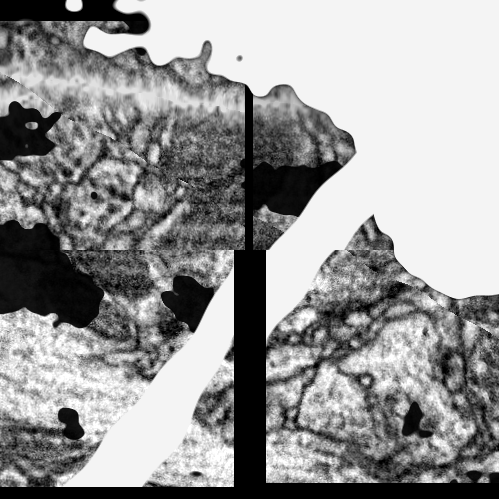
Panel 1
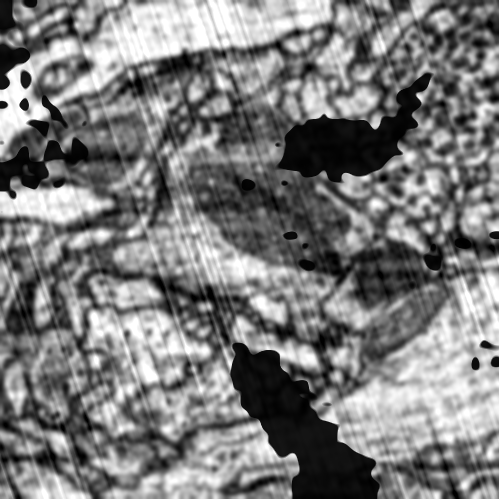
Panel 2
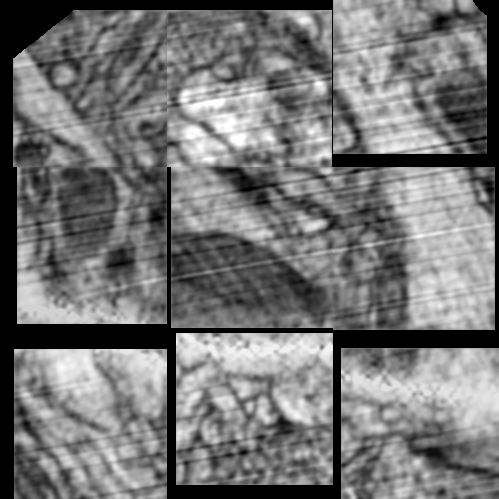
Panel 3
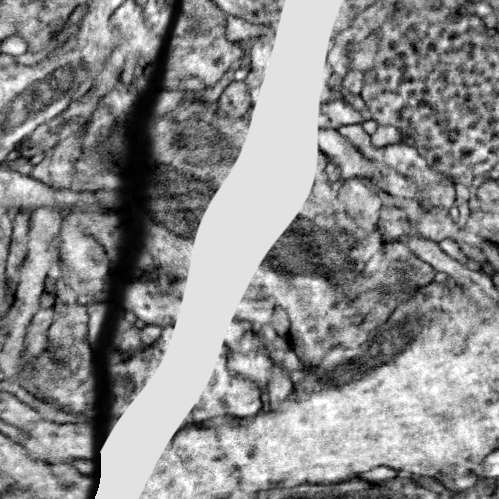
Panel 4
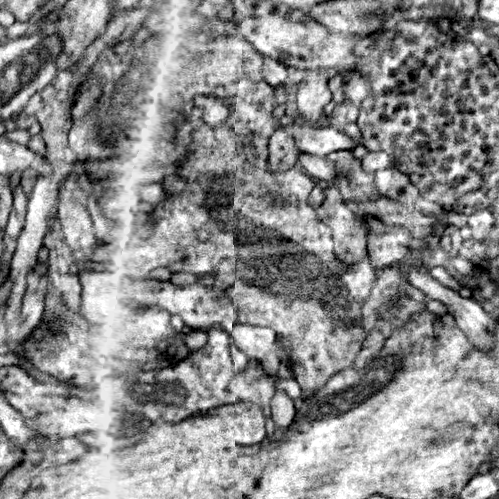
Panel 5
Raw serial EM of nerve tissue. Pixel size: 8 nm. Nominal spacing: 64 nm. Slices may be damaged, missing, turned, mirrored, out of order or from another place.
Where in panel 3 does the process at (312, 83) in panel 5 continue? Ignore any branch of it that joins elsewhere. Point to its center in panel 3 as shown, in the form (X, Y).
(183, 399)

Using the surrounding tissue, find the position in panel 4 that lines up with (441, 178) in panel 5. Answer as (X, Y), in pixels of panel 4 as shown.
(448, 151)

